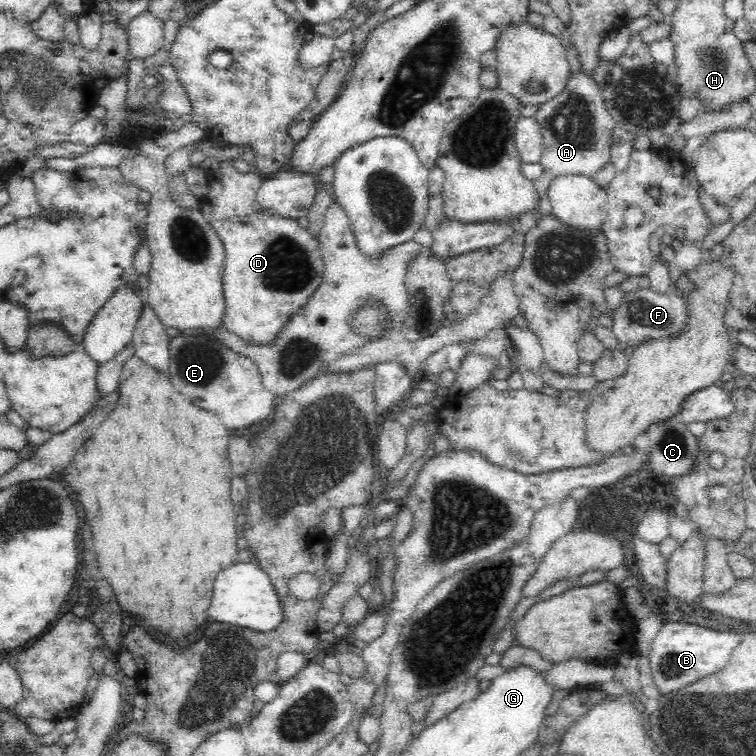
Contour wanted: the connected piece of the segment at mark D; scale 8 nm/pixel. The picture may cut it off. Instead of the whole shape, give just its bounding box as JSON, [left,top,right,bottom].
[199,161,325,346]

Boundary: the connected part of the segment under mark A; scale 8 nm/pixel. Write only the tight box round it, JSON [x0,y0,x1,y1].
[535,72,614,176]

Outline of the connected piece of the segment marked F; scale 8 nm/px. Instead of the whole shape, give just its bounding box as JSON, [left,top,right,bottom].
[612,288,690,346]

